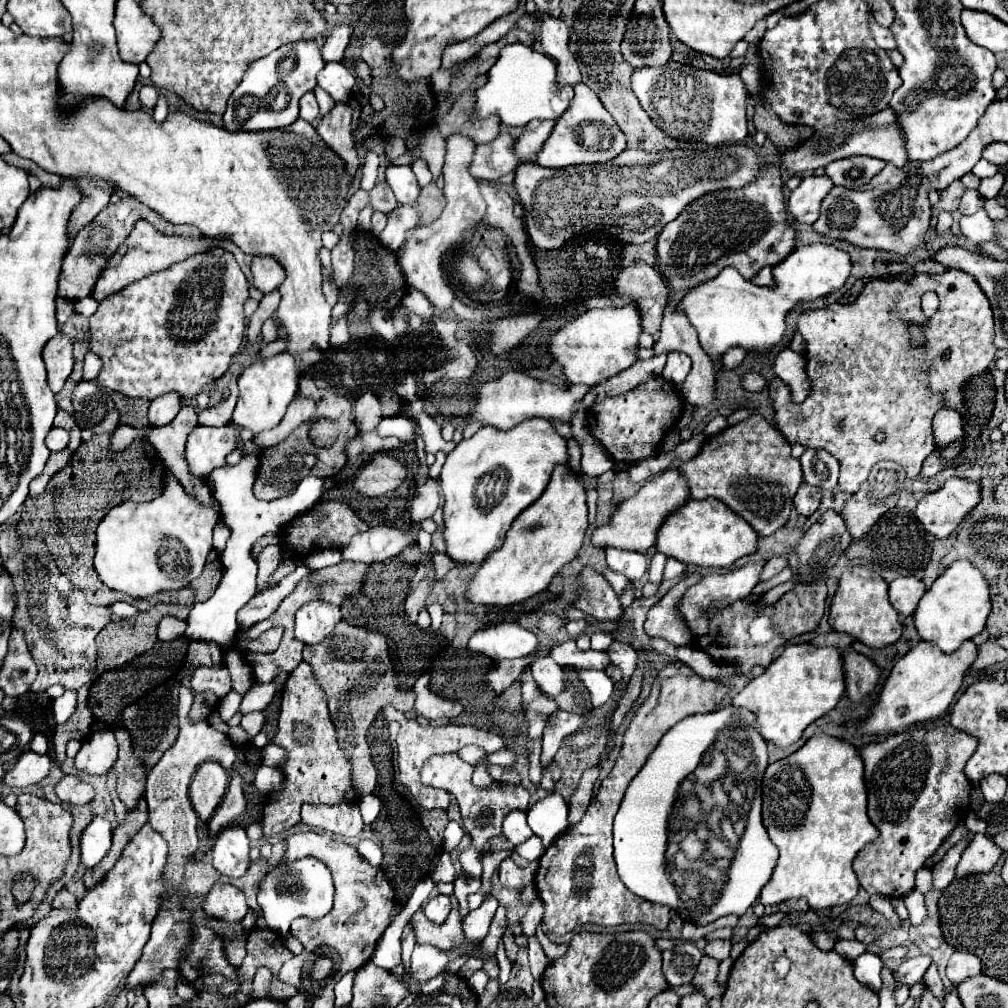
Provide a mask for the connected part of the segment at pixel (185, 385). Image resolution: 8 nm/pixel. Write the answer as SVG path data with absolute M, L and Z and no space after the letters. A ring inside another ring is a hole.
M224 248L190 256L184 262L172 264L172 268L136 280L128 288L104 298L90 316L88 350L102 360L96 382L124 396L146 400L168 392L178 392L182 398L200 394L210 380L220 378L228 370L232 356L240 348L246 330L244 304L248 298L246 276L234 256Z

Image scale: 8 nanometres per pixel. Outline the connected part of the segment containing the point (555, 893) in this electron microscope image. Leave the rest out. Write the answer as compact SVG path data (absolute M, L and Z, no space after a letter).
M670 662L658 672L650 696L636 710L632 722L628 724L622 740L620 754L612 772L600 782L594 800L588 804L582 820L570 826L552 846L548 846L540 858L538 872L534 876L534 886L538 898L544 904L542 922L546 928L556 934L568 934L580 928L586 922L600 926L618 926L618 924L650 924L656 930L666 930L670 920L670 908L652 904L650 912L642 912L644 900L632 896L624 888L616 872L616 862L612 856L612 820L618 812L620 800L630 784L630 780L640 772L648 754L656 748L660 738L682 718L712 712L716 704L730 692L730 686L720 680L704 680L690 666L682 662Z

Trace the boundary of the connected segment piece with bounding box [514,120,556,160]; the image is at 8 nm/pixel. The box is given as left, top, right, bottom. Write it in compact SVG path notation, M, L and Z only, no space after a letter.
M534 120L534 122L526 124L520 138L514 144L516 158L528 160L528 158L536 156L536 152L540 152L540 148L542 148L544 140L550 136L554 124L556 124L556 120L544 120L544 122Z

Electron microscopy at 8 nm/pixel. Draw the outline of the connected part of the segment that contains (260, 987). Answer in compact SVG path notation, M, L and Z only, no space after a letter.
M260 968L252 980L252 996L268 996L270 982L272 982L272 972L268 968Z

